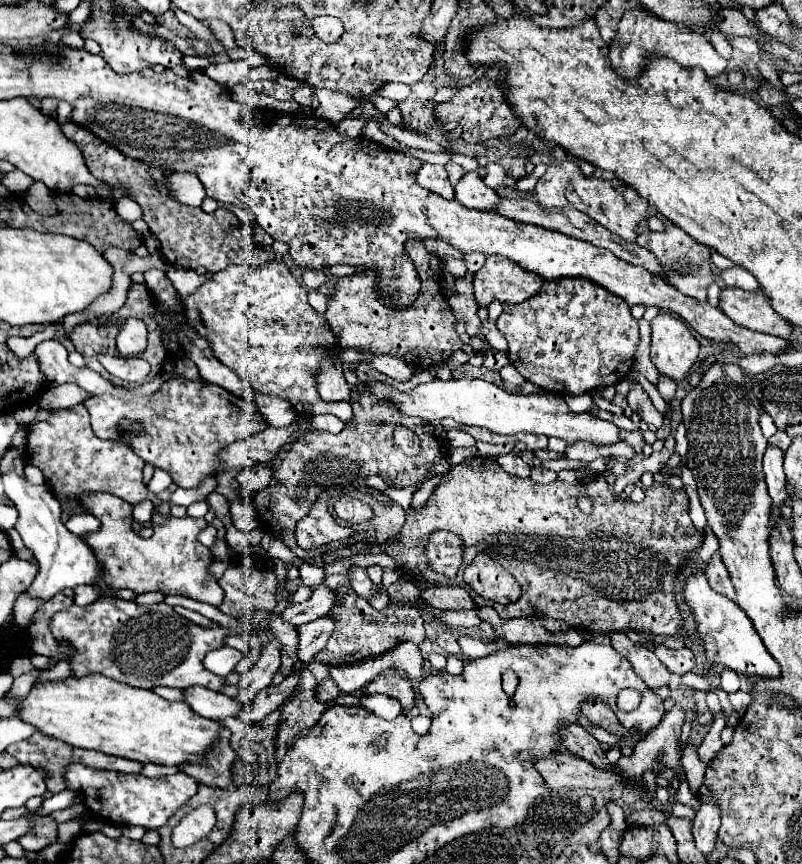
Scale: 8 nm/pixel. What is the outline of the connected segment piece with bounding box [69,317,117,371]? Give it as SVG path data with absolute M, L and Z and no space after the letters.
M101 317L95 323L81 323L69 335L75 349L85 357L85 367L89 367L93 371L105 371L97 359L101 353L115 355L117 323L111 327L103 327L103 321L105 321L105 317Z

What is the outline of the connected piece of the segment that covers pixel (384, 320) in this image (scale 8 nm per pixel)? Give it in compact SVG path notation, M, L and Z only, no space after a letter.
M421 241L405 243L405 251L413 261L421 279L421 291L417 299L405 309L389 307L377 291L377 273L361 271L337 281L337 293L329 299L325 319L333 327L343 349L355 347L363 359L371 355L389 355L401 357L407 363L417 363L419 357L437 357L443 363L453 351L463 349L463 341L455 331L455 315L449 305L449 299L443 295L439 285L439 265L441 259L429 253Z

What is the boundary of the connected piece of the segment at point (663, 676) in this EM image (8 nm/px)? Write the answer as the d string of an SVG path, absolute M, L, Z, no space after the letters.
M623 631L621 633L613 633L613 647L617 647L617 651L621 651L626 659L629 659L633 665L634 671L649 685L649 687L661 687L661 685L669 685L671 673L669 669L657 659L657 655L645 647L635 645Z

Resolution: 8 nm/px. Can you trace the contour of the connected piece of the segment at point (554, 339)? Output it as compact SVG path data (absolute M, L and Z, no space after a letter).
M557 279L545 281L539 295L525 303L503 303L503 313L497 319L499 333L509 343L511 365L533 385L553 391L555 395L579 395L597 387L609 387L623 381L633 367L635 351L639 345L639 329L629 305L605 287L589 279Z

